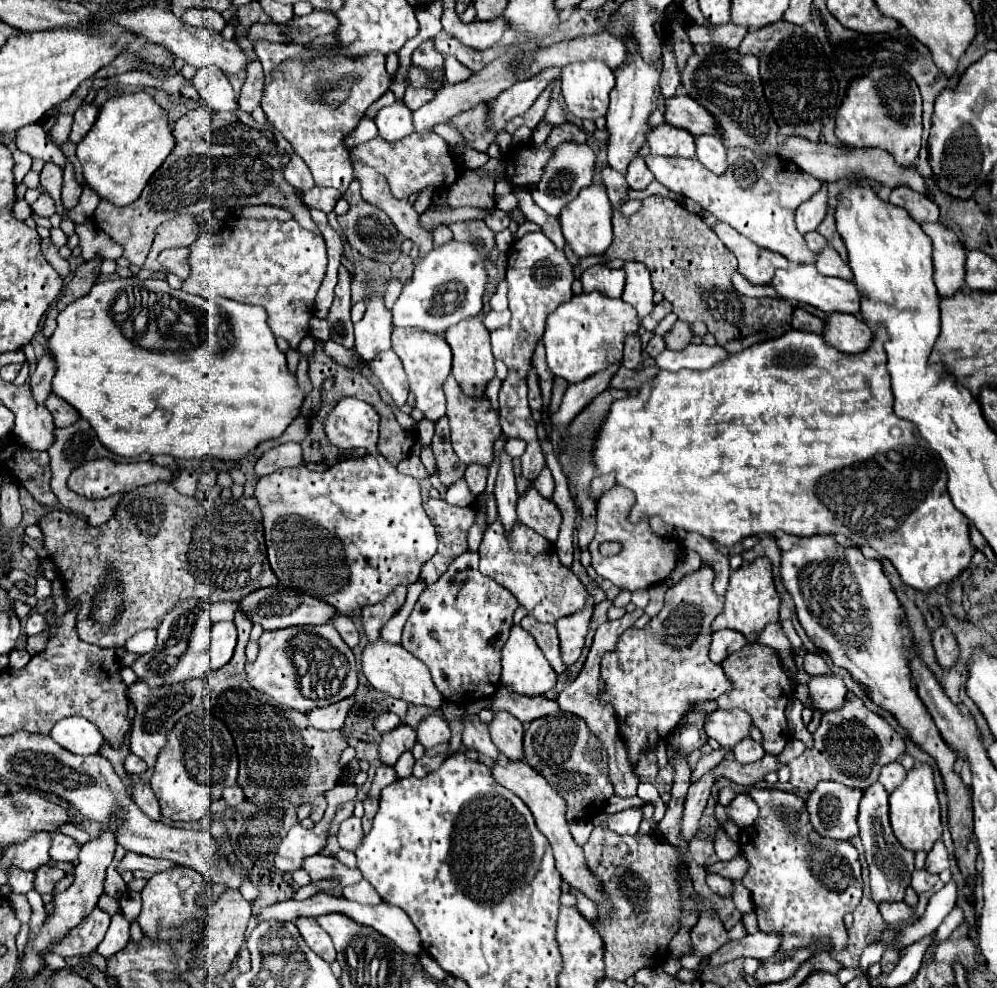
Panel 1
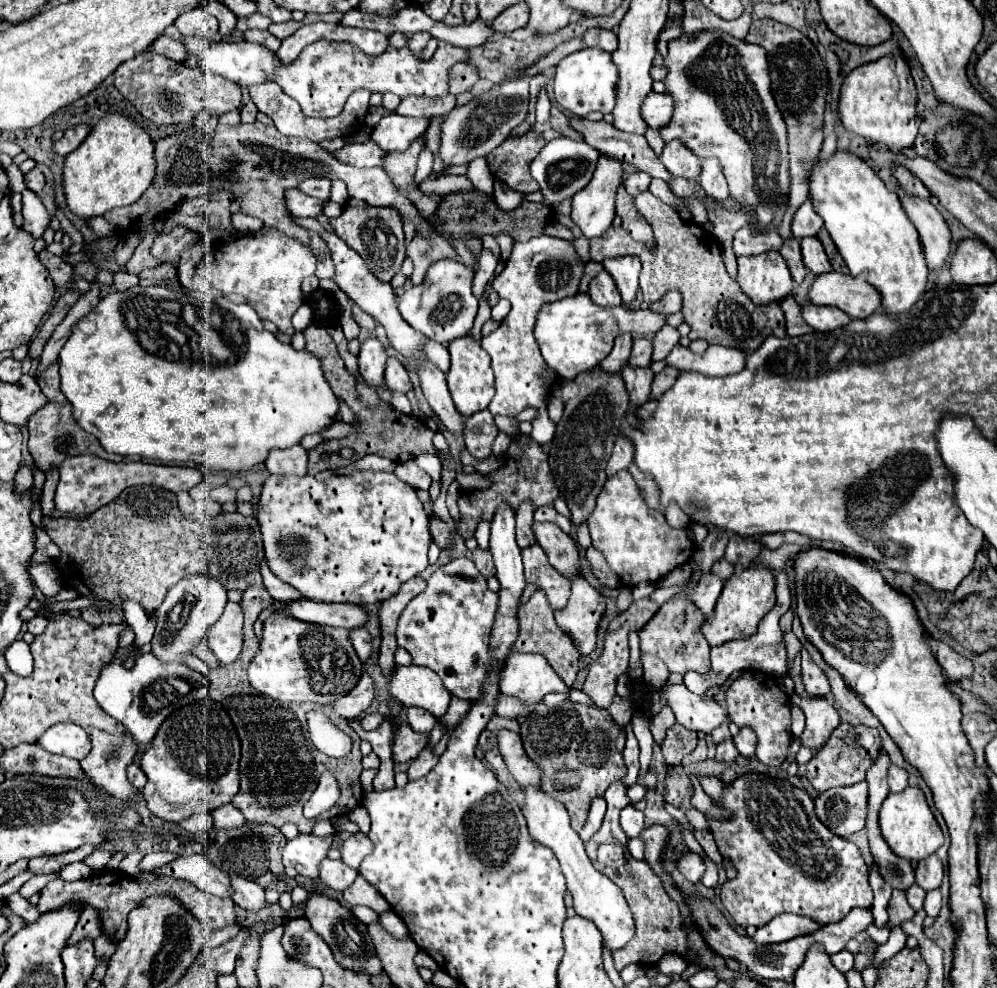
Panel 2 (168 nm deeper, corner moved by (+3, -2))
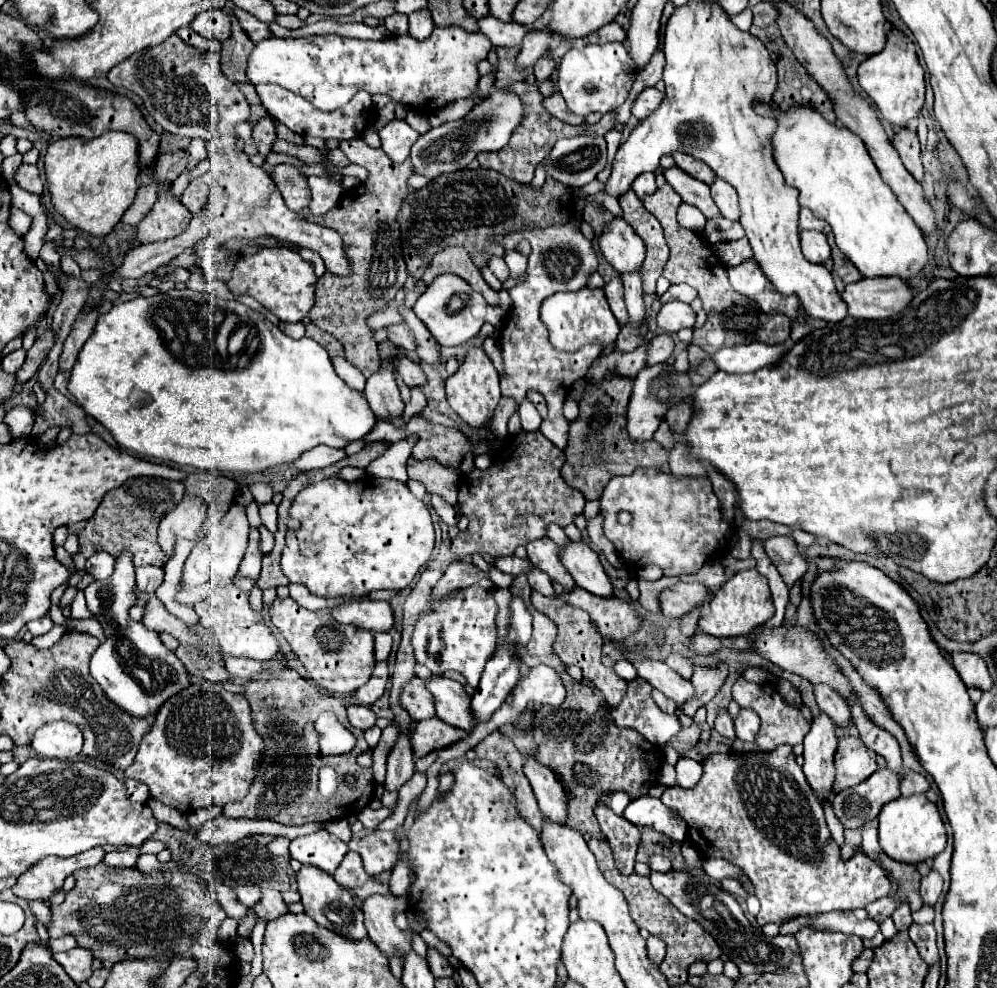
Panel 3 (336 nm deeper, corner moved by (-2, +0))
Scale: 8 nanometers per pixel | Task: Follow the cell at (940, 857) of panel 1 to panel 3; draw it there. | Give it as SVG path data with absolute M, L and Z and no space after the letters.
M931 870L921 880L921 898L923 898L923 904L925 906L935 906L939 894L941 894L941 888L943 888L943 878L935 870Z

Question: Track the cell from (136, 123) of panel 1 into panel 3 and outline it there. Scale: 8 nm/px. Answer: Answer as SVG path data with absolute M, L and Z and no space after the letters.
M105 132L93 140L61 138L49 144L43 168L55 210L89 236L107 236L133 204L139 178L137 138L127 132Z

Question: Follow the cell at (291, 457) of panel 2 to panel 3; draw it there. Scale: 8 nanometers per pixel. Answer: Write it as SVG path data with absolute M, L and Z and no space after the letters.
M317 446L309 452L305 452L295 466L299 470L313 470L313 468L325 468L331 466L335 462L339 462L341 458L345 458L345 450L337 450L337 448L329 448L329 446Z

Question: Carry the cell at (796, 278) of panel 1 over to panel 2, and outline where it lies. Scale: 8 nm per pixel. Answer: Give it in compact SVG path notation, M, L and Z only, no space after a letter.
M826 272L814 278L808 300L816 306L836 306L850 318L868 318L880 306L880 294L864 276L844 276Z

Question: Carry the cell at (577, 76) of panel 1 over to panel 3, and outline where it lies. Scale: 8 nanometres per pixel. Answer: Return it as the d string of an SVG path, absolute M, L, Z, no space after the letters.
M609 42L609 44L587 44L579 48L571 48L569 54L561 60L557 70L557 88L567 102L567 108L573 114L587 116L589 112L613 112L619 108L637 78L637 64L629 58L627 46L623 42Z

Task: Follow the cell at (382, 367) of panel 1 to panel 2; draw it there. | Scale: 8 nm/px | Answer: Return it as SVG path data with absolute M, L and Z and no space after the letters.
M388 358L388 360L386 360L384 382L386 382L386 386L388 386L392 392L402 392L402 394L406 394L408 390L412 390L410 376L408 376L406 368L404 368L396 358Z

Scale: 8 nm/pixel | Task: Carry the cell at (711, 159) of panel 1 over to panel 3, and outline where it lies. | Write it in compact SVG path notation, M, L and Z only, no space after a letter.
M717 178L711 184L711 198L717 204L719 212L723 218L739 222L741 216L741 208L739 208L739 200L737 200L737 192L733 190L733 186L729 186L725 180Z

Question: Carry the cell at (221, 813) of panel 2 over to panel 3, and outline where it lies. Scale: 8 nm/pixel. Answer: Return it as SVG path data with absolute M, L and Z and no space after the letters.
M215 816L213 820L209 820L205 826L201 826L195 832L195 838L201 844L209 844L209 846L221 846L221 844L231 844L237 842L245 836L251 834L273 834L273 836L289 836L291 840L301 836L301 834L309 834L319 830L321 824L305 824L299 828L287 828L283 824L277 822L269 822L269 820L235 820L235 818L225 818Z

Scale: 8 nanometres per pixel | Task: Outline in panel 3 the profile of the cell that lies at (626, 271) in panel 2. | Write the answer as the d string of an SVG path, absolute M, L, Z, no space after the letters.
M613 218L607 222L597 240L607 262L621 274L635 270L645 260L643 240L623 218Z

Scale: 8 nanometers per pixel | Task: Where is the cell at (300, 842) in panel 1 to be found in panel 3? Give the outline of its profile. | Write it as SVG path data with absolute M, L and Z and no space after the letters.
M319 830L307 836L299 836L291 840L289 854L291 858L299 860L301 864L317 866L327 874L333 874L345 854L349 852L347 844L341 842L337 836L329 834L327 830Z

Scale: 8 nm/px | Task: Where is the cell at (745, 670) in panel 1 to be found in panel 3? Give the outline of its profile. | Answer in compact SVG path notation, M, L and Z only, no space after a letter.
M739 678L735 682L735 686L733 686L733 698L739 702L741 708L751 708L751 710L755 710L759 714L761 728L759 728L759 734L755 738L755 744L757 744L757 748L761 752L771 752L771 750L775 750L781 744L791 744L791 746L801 744L803 738L805 738L805 734L809 732L811 724L805 720L805 716L801 714L801 710L785 704L783 698L779 696L779 692L773 690L773 688L769 688L769 692L767 692L765 686L747 682L745 678Z

